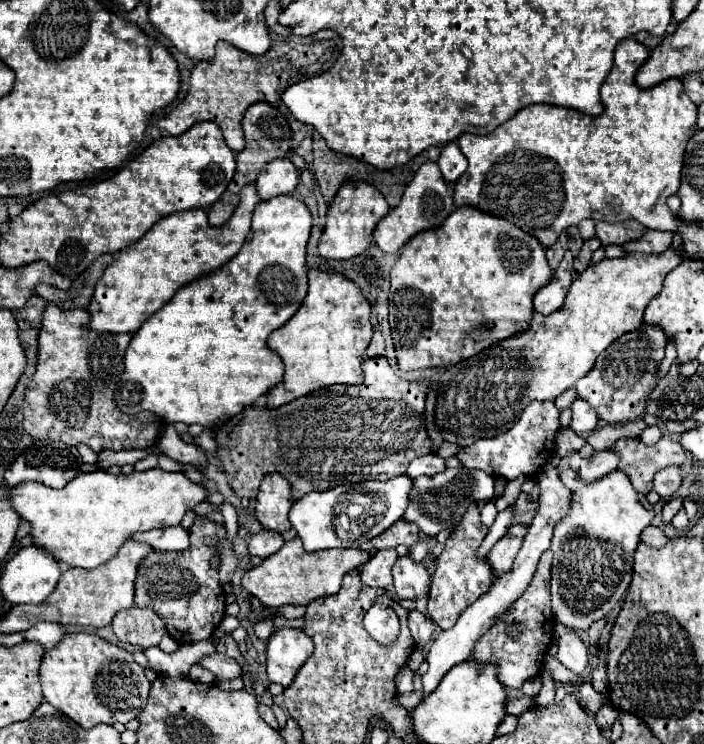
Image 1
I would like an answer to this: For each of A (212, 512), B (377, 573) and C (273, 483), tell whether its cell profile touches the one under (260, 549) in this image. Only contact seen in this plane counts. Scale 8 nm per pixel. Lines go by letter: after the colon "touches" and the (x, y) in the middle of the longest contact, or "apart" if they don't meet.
A: apart
B: apart
C: touches (273, 530)

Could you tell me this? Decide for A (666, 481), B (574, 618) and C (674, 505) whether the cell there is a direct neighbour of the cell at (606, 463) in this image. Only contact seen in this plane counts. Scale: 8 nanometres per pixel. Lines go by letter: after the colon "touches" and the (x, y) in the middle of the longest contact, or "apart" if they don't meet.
A: apart
B: touches (596, 479)
C: apart

